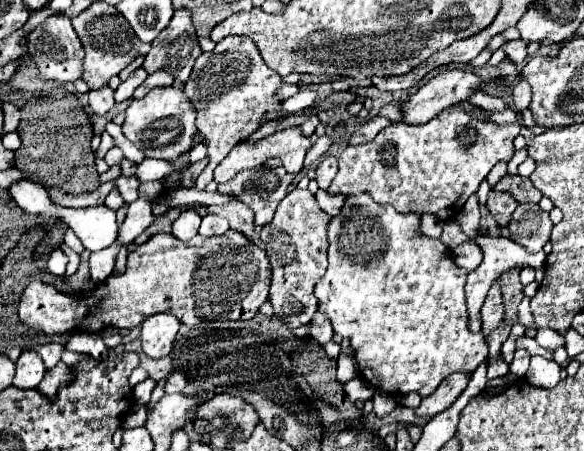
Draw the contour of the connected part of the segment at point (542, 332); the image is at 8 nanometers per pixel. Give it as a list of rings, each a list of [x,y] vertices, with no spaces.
[[[538,329],[535,339],[537,339],[545,349],[551,349],[551,351],[555,351],[557,347],[565,345],[564,336],[552,329]]]

